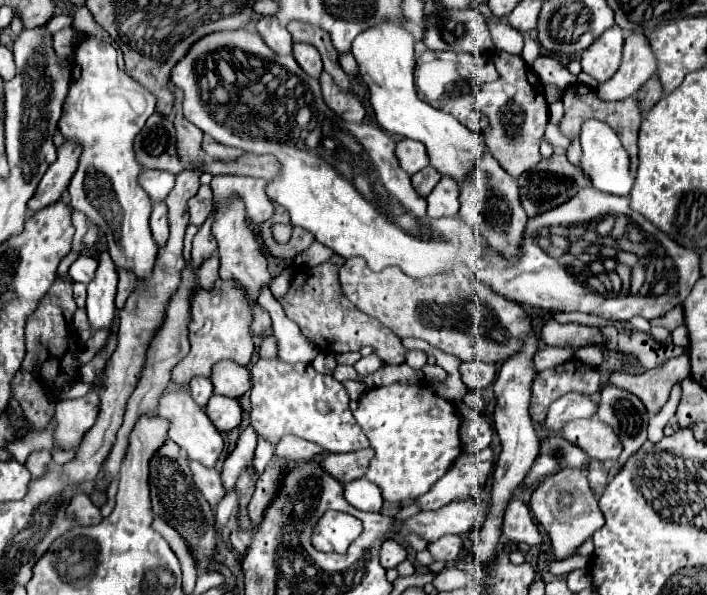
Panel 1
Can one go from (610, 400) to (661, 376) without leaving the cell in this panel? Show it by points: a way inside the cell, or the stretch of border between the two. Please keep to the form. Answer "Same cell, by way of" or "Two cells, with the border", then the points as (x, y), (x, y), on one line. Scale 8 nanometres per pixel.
Two cells, with the border (607, 383), (624, 388), (635, 394), (647, 407), (650, 417)

